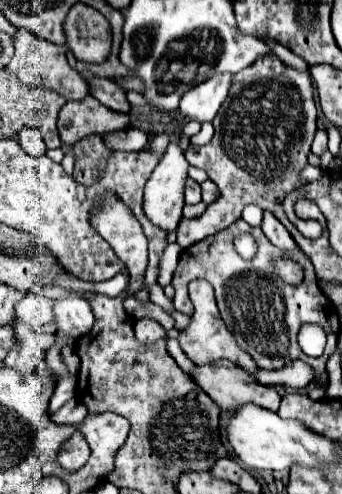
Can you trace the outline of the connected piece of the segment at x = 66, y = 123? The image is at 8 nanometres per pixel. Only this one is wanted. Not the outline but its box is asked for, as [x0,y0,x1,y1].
[58,96,128,144]

